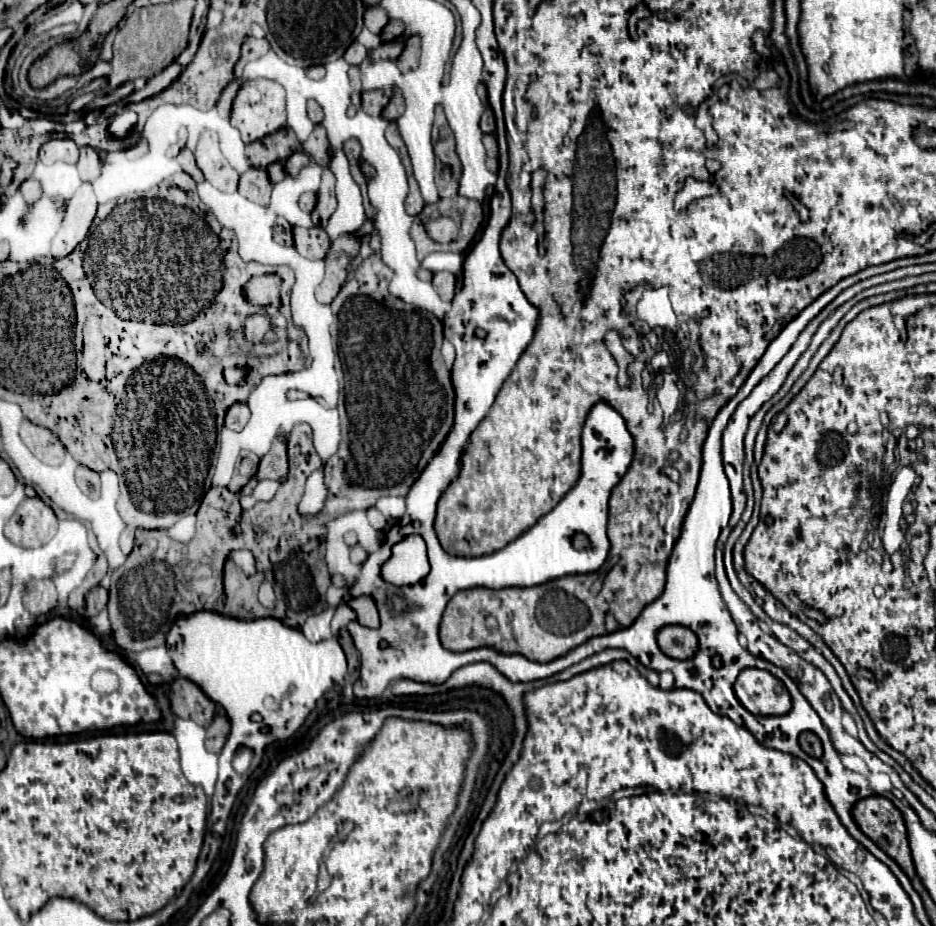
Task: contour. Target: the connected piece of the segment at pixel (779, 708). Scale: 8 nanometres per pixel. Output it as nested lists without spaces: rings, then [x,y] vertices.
[[[745,668],[734,686],[737,698],[755,716],[783,716],[791,710],[785,684],[759,668]]]

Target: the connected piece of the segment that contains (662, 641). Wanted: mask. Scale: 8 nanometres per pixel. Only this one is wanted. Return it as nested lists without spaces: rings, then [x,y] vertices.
[[[665,626],[657,634],[659,648],[677,660],[689,660],[699,650],[699,642],[693,630],[685,626]]]

